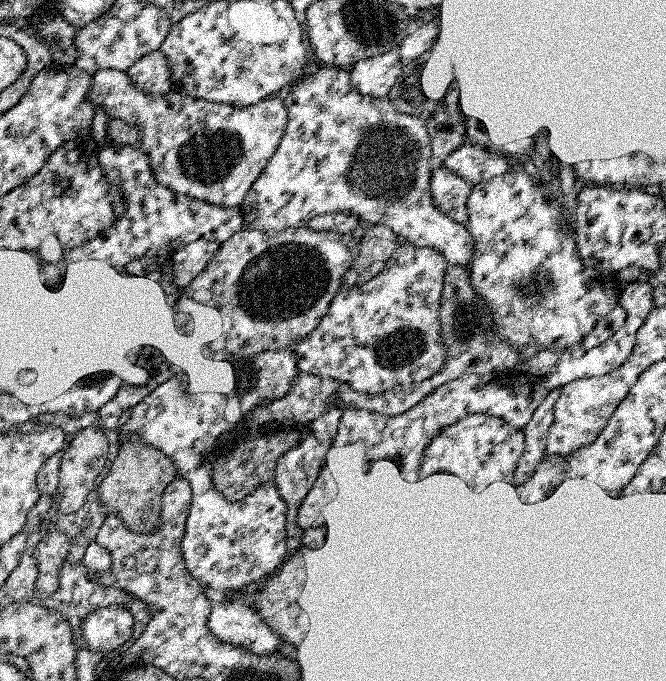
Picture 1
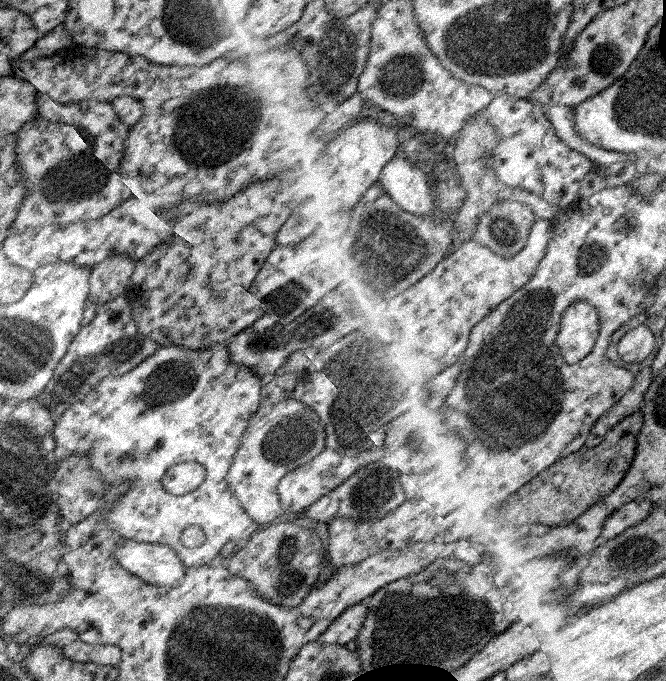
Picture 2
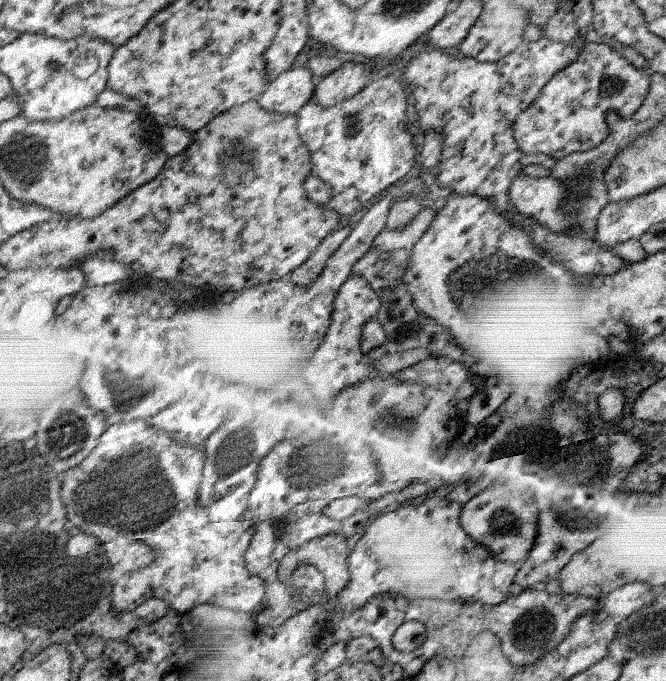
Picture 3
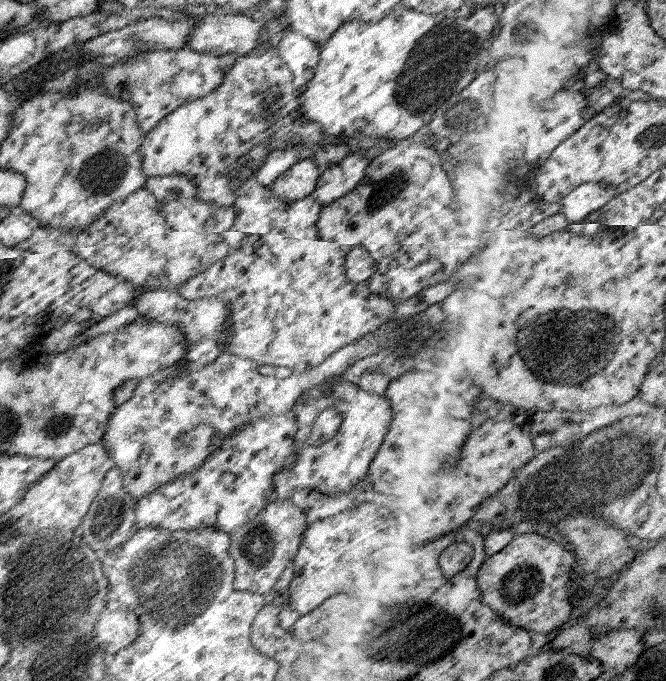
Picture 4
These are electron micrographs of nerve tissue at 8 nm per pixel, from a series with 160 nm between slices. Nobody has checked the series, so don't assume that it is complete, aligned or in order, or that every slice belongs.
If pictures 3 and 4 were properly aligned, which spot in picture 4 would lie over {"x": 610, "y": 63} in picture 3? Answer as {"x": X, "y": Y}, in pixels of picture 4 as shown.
{"x": 639, "y": 116}

